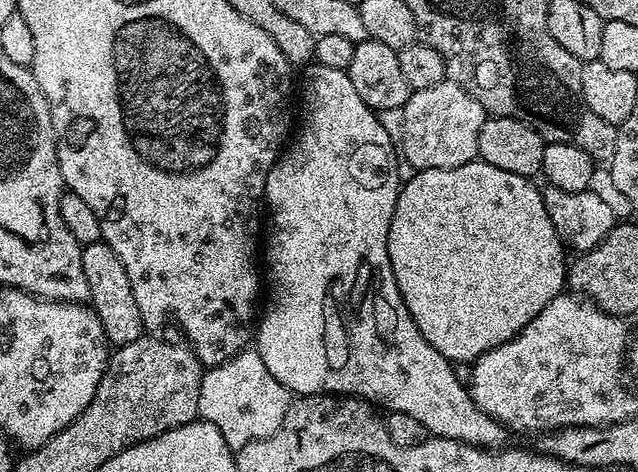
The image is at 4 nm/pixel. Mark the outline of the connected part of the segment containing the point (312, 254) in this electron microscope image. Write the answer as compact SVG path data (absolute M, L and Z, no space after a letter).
M312 63L303 70L303 73L304 86L301 89L299 86L298 89L300 105L298 101L299 121L298 132L295 134L295 137L297 136L296 142L294 142L294 137L294 140L283 150L282 156L266 175L266 187L262 198L263 204L266 206L266 244L262 249L262 261L263 264L264 261L268 264L268 273L266 269L266 297L268 293L268 301L272 306L265 313L263 310L259 314L258 324L254 329L254 348L256 352L259 353L262 363L266 363L266 371L270 371L270 375L274 375L274 379L278 379L278 383L282 383L293 394L331 393L333 395L351 395L379 407L381 410L411 415L413 419L418 419L418 423L422 423L422 427L426 427L426 431L433 437L454 439L467 445L477 445L479 449L489 451L499 450L505 444L503 441L510 436L509 430L501 422L494 420L489 413L476 406L469 386L465 382L463 385L456 378L456 373L452 370L455 369L453 362L442 356L434 347L430 347L430 343L422 335L422 331L418 331L418 327L398 291L398 283L394 279L394 271L388 254L388 228L392 222L392 216L396 210L396 200L402 188L402 176L400 177L399 171L396 170L398 149L394 144L393 134L388 133L386 127L382 127L377 110L370 108L366 103L362 103L358 91L354 91L354 83L350 83L350 75L347 69L322 67Z

